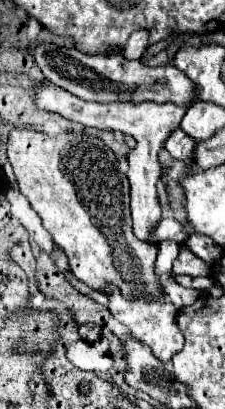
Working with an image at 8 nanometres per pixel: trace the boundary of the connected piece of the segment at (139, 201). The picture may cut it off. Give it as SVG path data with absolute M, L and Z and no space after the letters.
M41 84L33 96L33 102L39 110L55 112L67 120L73 120L83 126L93 126L99 130L119 130L129 134L137 140L137 148L133 148L133 158L129 158L129 184L131 184L131 214L133 214L133 232L139 240L155 242L149 232L161 218L161 206L157 198L157 180L161 178L161 164L159 164L159 150L163 150L165 140L171 136L173 130L179 128L179 122L185 114L183 106L175 104L101 104L101 102L87 102L75 98L67 90L59 90L55 86Z

